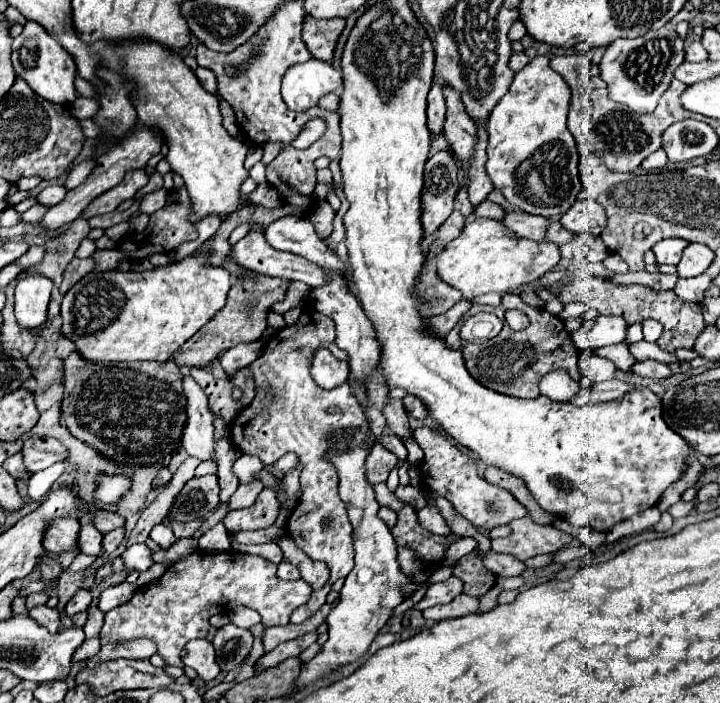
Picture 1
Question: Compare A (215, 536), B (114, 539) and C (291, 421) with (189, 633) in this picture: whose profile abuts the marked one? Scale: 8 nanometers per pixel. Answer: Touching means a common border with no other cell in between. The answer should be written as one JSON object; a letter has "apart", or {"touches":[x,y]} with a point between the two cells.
{"A":{"touches":[214,551]},"B":"apart","C":{"touches":[300,606]}}

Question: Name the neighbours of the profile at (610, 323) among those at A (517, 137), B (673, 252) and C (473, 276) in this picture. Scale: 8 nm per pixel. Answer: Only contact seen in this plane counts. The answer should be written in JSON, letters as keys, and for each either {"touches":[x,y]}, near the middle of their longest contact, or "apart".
{"A":"apart","B":"apart","C":"apart"}

